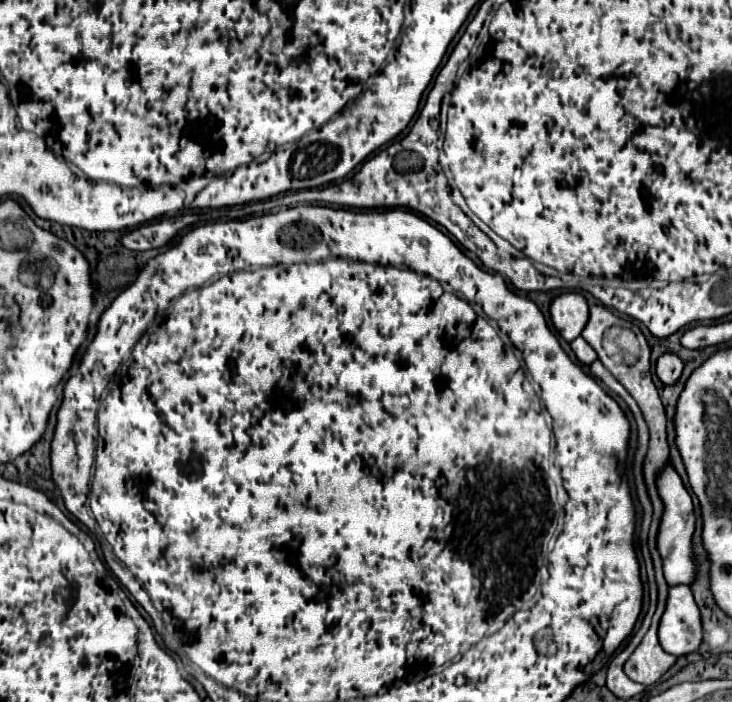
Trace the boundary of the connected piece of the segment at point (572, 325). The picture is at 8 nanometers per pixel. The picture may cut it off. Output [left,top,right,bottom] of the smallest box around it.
[551,293,589,343]

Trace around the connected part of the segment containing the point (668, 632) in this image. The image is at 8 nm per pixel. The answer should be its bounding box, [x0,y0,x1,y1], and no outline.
[659,585,703,657]

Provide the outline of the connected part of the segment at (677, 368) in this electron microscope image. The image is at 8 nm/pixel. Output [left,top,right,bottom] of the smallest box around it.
[657,353,683,385]

